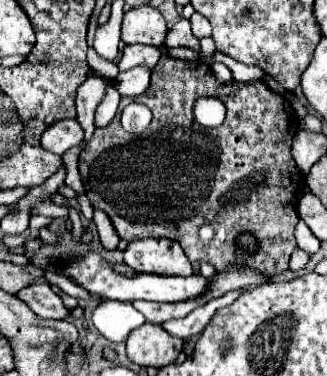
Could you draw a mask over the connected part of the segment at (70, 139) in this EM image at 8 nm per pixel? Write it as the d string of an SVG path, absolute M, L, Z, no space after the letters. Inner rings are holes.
M74 118L72 120L60 120L54 126L44 130L42 148L50 150L52 154L62 156L70 148L78 146L82 142L82 136L84 136L82 128L80 128L80 124Z

